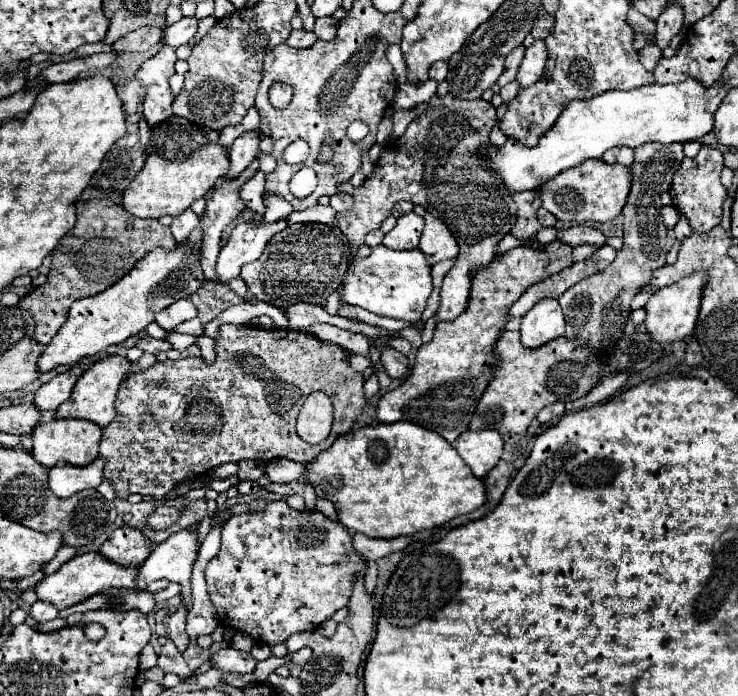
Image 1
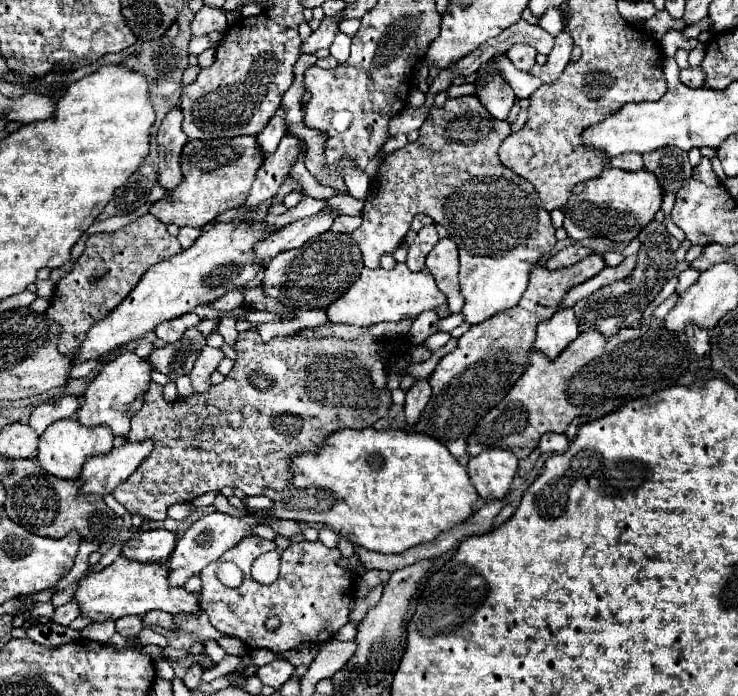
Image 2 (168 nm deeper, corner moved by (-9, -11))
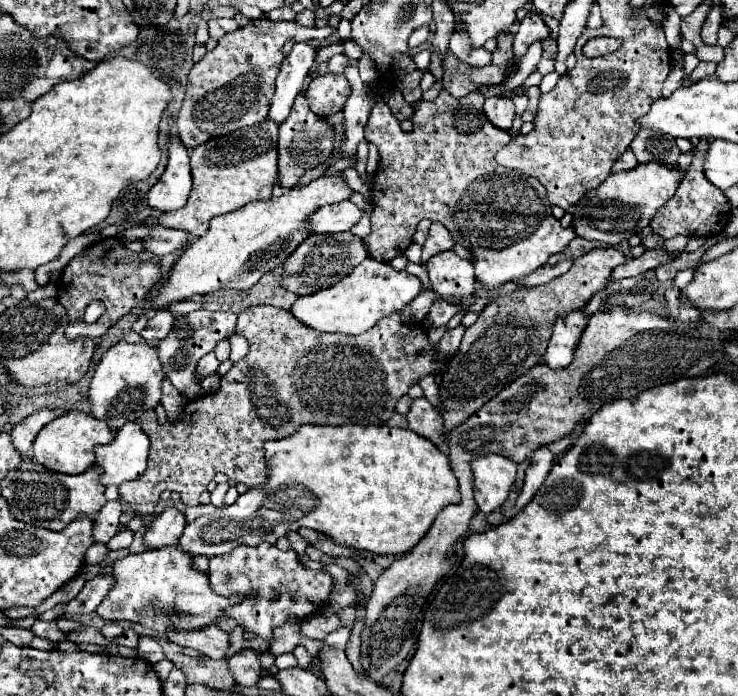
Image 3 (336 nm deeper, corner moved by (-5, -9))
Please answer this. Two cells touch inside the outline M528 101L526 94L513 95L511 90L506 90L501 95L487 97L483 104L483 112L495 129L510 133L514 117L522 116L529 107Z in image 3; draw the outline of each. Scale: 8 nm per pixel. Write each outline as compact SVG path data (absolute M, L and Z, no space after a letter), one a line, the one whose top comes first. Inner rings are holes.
M506 90L505 92L502 92L502 94L499 96L512 100L513 104L515 105L514 107L516 110L516 115L518 115L519 117L522 116L524 111L527 110L527 108L529 107L529 98L526 94L513 95L511 90Z
M499 95L493 97L487 97L483 104L484 115L490 120L491 125L494 125L495 129L500 129L510 133L510 128L516 117L515 105L512 100Z

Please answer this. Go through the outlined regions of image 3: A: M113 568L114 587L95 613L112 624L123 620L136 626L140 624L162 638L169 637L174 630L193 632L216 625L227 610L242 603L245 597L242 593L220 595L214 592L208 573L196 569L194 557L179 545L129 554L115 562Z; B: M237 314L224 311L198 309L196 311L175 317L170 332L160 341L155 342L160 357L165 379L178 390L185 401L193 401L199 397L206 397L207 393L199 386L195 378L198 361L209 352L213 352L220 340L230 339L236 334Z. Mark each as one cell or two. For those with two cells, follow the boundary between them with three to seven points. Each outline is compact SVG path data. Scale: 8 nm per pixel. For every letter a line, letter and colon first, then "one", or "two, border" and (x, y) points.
A: one
B: one

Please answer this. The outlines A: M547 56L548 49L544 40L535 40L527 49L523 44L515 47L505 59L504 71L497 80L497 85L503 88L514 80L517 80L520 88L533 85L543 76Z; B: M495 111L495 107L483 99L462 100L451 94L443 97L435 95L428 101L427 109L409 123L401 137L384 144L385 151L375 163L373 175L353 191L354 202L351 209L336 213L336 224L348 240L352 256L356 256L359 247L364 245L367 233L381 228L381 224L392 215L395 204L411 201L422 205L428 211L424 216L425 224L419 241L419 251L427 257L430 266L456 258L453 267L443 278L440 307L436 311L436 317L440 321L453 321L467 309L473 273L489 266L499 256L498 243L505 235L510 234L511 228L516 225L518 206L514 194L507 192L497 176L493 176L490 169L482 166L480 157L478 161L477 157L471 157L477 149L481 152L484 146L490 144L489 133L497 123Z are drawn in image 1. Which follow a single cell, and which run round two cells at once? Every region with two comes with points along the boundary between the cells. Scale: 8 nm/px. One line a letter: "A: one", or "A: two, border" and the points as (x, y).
A: two, border (526, 49), (517, 69), (516, 79)
B: two, border (428, 212), (434, 215), (456, 240), (458, 247), (456, 257)

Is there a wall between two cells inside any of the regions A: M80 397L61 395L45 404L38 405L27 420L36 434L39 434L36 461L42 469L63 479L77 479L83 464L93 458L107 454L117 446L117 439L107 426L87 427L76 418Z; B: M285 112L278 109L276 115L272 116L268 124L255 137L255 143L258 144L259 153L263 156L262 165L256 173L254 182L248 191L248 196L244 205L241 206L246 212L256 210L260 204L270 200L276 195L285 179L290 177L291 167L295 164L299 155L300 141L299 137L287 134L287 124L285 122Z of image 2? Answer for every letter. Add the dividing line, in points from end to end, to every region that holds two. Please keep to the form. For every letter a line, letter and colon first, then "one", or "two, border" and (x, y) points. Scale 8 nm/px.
A: two, border (75, 418), (67, 417), (53, 421), (39, 435)
B: two, border (287, 134), (279, 141), (274, 151), (263, 159)

